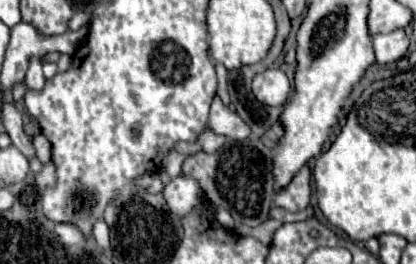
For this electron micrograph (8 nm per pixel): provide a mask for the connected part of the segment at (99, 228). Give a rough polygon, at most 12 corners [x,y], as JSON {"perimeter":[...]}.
{"perimeter":[[94,224],[94,238],[102,248],[108,248],[108,224]]}

